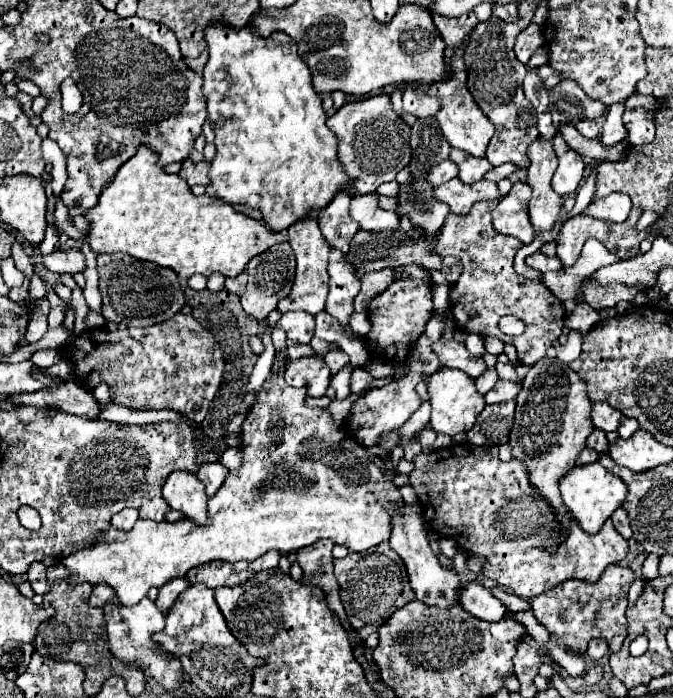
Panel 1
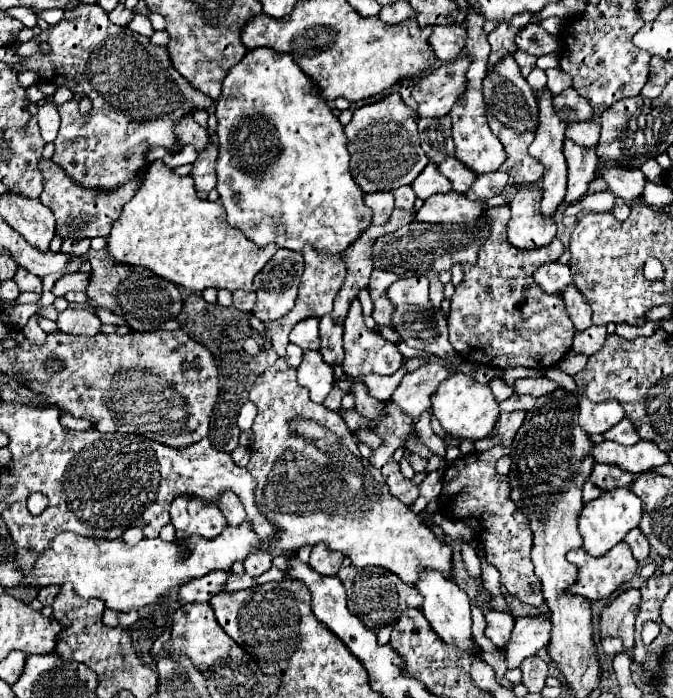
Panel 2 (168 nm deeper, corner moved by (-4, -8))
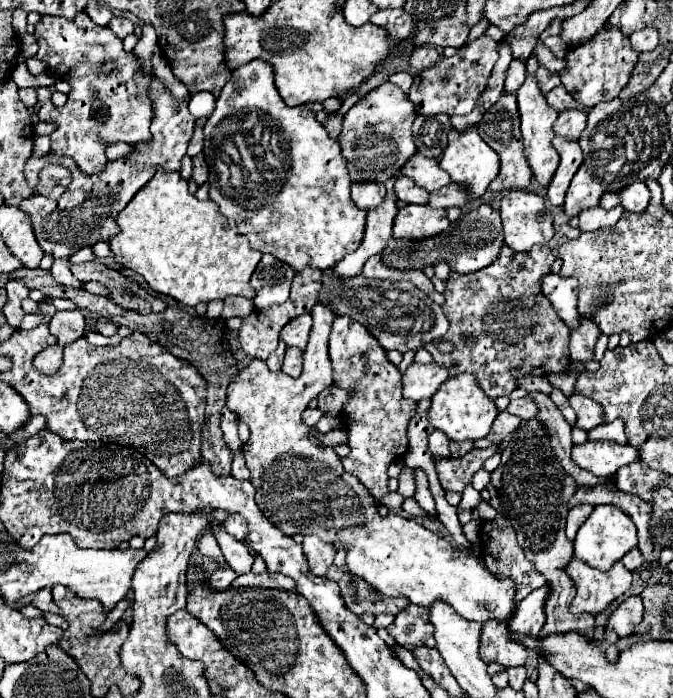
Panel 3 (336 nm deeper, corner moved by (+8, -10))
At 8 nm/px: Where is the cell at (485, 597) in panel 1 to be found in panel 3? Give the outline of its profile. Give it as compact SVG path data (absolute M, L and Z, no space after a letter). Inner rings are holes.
M486 621L480 635L480 659L484 663L500 663L504 667L524 665L528 651L524 645L516 643L506 629L506 623Z

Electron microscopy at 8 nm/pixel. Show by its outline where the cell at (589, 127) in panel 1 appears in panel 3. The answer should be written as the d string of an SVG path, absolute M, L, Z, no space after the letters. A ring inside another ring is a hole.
M578 109L564 111L554 121L554 133L564 139L574 139L574 141L580 139L584 127L586 127L586 113L578 111Z

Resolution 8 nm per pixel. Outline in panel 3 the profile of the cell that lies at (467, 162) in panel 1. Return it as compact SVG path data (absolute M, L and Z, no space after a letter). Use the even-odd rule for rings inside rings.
M416 153L406 163L402 175L412 177L426 191L436 191L436 189L440 189L440 187L450 183L450 175L438 165L438 161L430 159L430 157L424 157L420 153Z

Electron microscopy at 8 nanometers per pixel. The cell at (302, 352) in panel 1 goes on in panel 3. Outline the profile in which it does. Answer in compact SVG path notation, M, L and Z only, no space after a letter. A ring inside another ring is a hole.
M280 343L278 349L266 359L266 365L268 365L270 371L280 371L280 367L282 367L282 359L284 359L284 351L286 351L286 345Z

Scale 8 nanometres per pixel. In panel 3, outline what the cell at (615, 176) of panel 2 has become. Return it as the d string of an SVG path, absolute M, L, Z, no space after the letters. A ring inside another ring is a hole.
M636 181L636 183L616 191L616 195L620 197L620 205L626 211L634 211L634 213L644 211L648 201L650 201L650 191L648 191L648 187L642 181Z

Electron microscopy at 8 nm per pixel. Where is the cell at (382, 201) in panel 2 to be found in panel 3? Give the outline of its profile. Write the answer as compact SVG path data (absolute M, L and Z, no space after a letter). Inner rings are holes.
M382 183L352 185L352 201L356 203L358 209L364 209L364 211L378 207L384 201L384 193L386 193L386 189Z

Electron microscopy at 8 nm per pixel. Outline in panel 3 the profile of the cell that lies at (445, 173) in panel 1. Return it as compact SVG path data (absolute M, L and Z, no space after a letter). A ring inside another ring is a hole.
M404 175L396 179L394 191L396 191L396 197L404 203L428 203L430 201L430 193L424 191L420 185L416 185L412 179L406 179Z

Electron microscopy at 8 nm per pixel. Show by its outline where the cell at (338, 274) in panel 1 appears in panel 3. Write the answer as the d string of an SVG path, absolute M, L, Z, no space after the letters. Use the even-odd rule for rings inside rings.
M338 315L334 319L328 347L334 369L334 383L342 389L356 391L356 395L342 409L342 421L348 429L350 447L350 455L342 459L344 469L356 475L374 495L374 499L380 501L390 493L386 475L388 465L398 461L398 457L406 453L406 427L412 419L416 403L408 403L402 399L398 367L388 361L386 351L380 347L378 339L358 321L348 319L348 315Z

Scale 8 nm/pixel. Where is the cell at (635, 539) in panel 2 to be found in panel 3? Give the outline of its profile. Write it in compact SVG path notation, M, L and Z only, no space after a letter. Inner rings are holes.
M634 547L634 549L630 549L630 551L624 555L622 563L624 563L624 565L630 569L630 571L636 571L636 569L640 569L640 567L642 567L644 557L642 557L640 549L638 549L638 547Z

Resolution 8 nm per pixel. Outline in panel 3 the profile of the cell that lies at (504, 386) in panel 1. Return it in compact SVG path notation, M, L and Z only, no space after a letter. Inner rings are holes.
M522 397L522 399L510 401L510 405L508 405L508 413L518 415L522 421L526 421L526 419L536 417L538 407L536 407L536 403L534 403L530 397Z

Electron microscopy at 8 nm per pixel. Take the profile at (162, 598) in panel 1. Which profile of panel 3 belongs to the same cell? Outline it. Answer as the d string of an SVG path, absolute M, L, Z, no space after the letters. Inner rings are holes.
M224 565L222 569L216 569L216 571L208 577L208 585L210 585L214 591L224 591L224 589L230 587L230 583L232 583L236 577L238 577L238 575Z

